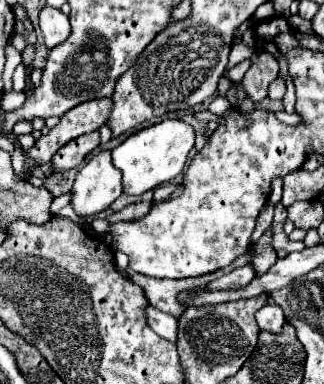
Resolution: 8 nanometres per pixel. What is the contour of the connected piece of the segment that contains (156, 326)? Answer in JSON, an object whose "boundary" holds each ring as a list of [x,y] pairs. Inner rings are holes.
{"boundary":[[[148,307],[146,309],[146,315],[148,315],[148,325],[164,339],[176,343],[178,339],[178,319],[168,315],[168,313],[162,313],[154,307]]]}

